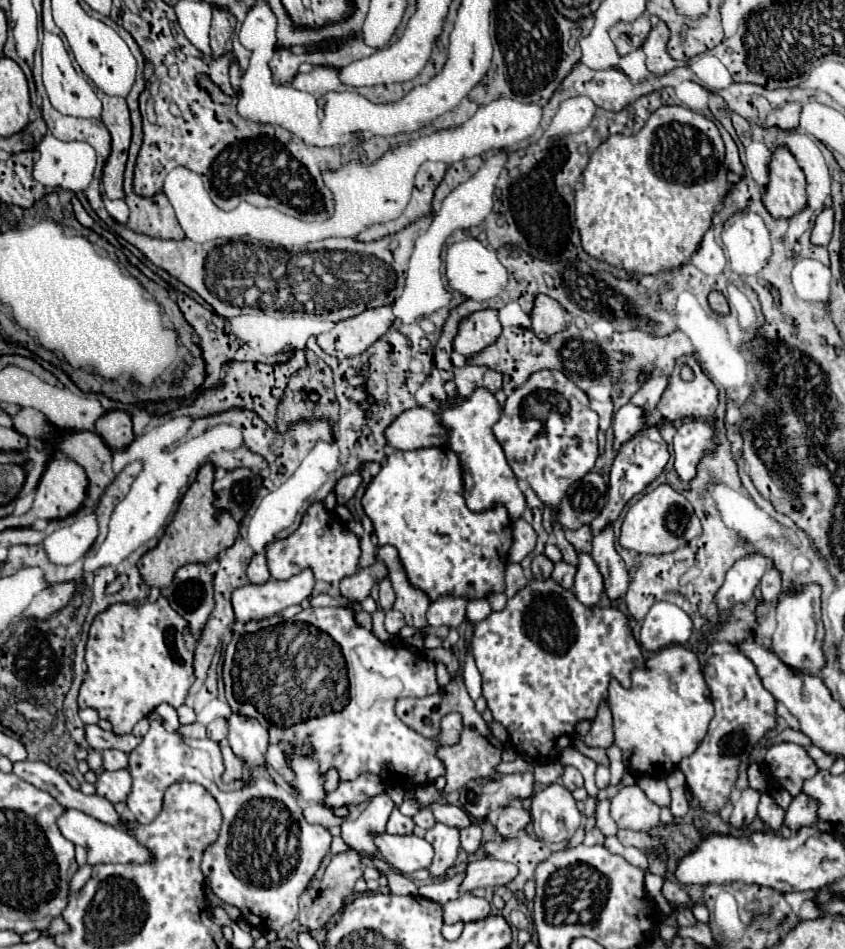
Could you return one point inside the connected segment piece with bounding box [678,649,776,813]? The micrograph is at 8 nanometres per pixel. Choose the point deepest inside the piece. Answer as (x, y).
(744, 711)

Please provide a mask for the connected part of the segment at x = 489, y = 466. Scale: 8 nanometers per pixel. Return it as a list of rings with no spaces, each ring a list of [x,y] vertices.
[[[476,389],[470,399],[462,399],[460,395],[456,399],[444,399],[438,401],[444,425],[450,431],[450,449],[458,453],[462,471],[464,471],[464,499],[470,511],[482,513],[490,509],[492,505],[504,505],[508,509],[510,521],[516,521],[522,517],[526,509],[524,493],[518,487],[518,479],[512,473],[504,451],[500,449],[500,443],[496,441],[492,427],[500,419],[500,405],[494,399],[492,393],[486,389]]]

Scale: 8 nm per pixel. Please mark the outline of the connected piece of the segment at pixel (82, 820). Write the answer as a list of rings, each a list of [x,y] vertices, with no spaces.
[[[68,809],[60,819],[58,827],[66,839],[70,839],[74,845],[82,845],[88,851],[88,863],[98,865],[98,863],[150,863],[154,857],[152,853],[138,843],[130,833],[124,829],[116,829],[112,825],[104,825],[96,821],[94,817],[88,817],[86,813],[80,813],[76,809]]]

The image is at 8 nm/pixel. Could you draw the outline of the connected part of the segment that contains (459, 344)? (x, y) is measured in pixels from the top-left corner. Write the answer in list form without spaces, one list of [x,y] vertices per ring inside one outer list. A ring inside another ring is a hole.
[[[484,309],[472,313],[472,317],[460,323],[460,331],[454,339],[454,351],[464,355],[466,359],[478,355],[486,347],[494,345],[502,333],[502,325],[498,321],[498,311]]]

